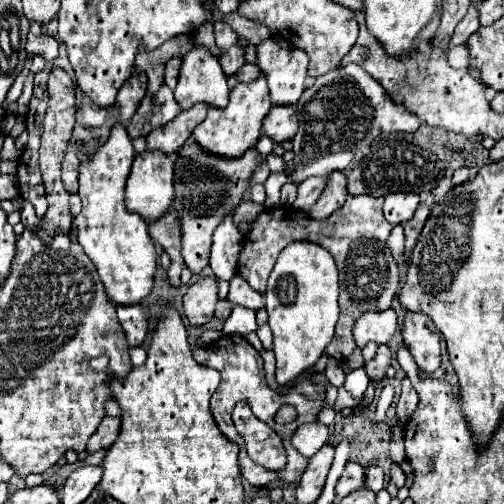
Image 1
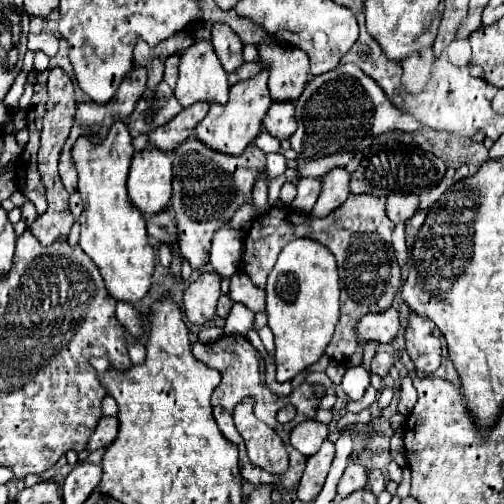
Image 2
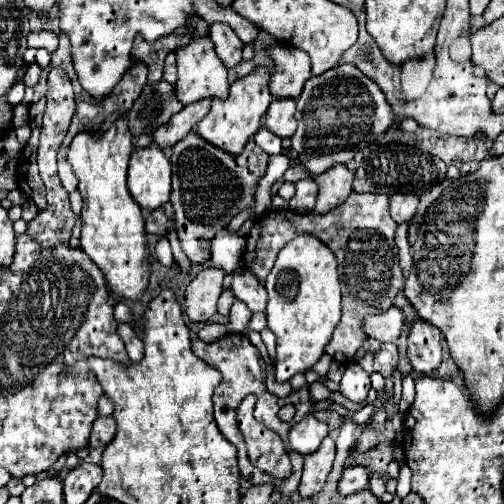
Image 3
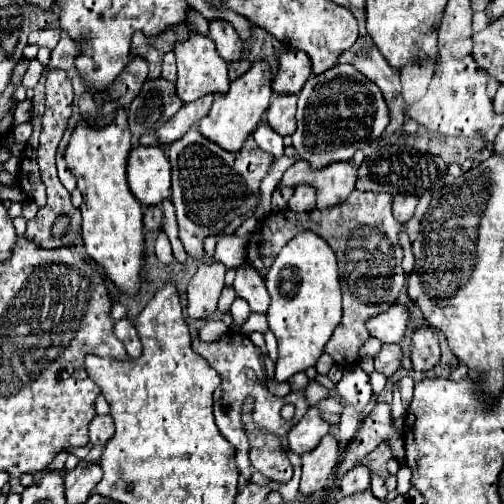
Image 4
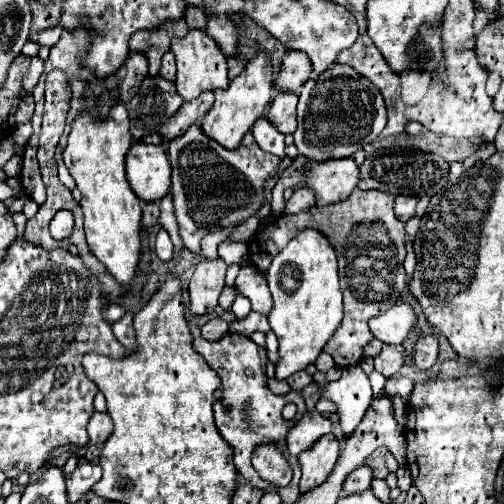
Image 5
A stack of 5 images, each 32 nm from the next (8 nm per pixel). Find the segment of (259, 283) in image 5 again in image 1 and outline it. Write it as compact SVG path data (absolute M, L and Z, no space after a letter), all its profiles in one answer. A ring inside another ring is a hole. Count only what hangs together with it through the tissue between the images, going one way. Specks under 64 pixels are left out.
M240 274L232 276L232 280L230 280L228 300L230 300L232 304L240 304L240 306L250 308L250 310L264 308L264 294L256 292L256 290L244 280L244 276L240 276Z

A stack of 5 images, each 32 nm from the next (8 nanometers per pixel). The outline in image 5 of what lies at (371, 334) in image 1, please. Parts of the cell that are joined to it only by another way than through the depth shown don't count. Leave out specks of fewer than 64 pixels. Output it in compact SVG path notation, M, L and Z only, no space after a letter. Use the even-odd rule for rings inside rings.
M398 302L388 312L370 320L372 334L384 344L402 344L416 324L416 312L408 302Z

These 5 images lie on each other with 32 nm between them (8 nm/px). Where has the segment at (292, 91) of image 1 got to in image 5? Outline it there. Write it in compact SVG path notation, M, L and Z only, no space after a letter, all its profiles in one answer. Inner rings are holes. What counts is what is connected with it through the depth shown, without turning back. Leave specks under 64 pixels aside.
M288 50L282 60L280 74L276 78L276 88L282 92L298 90L310 76L312 76L312 64L308 56L304 56L304 52L298 50Z

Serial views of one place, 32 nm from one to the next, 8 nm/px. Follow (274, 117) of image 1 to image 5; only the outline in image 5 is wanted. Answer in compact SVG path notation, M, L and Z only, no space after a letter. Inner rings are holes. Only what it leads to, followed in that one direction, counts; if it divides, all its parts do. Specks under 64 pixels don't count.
M278 92L272 100L268 118L282 134L292 134L296 130L296 104L298 96L294 92Z

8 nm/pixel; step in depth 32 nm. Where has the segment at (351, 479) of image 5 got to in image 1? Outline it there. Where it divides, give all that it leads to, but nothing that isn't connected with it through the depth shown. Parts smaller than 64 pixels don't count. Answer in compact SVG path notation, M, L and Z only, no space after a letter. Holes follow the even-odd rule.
M348 462L344 468L344 474L340 476L340 480L336 484L336 494L340 494L340 498L344 498L354 490L364 488L364 472L366 472L366 468L362 464Z

